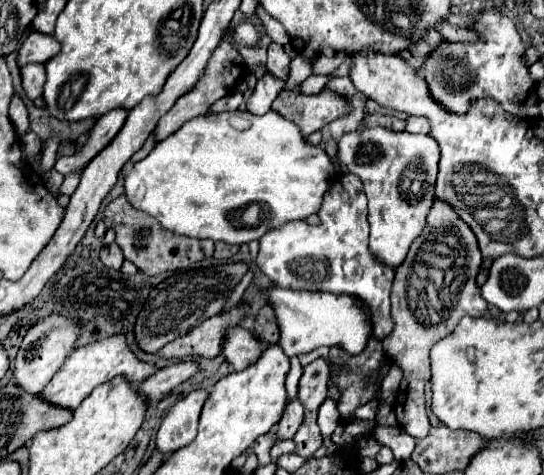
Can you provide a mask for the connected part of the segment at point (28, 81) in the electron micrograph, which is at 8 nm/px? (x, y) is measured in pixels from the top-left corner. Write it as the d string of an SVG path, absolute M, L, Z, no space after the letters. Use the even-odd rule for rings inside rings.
M29 64L21 68L21 84L31 100L39 98L45 84L45 68L41 64Z

